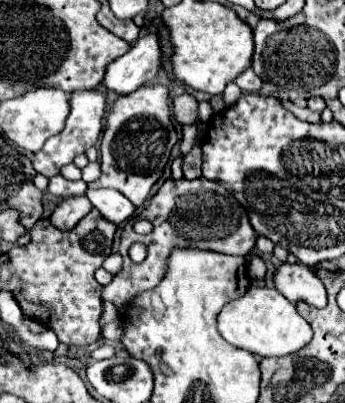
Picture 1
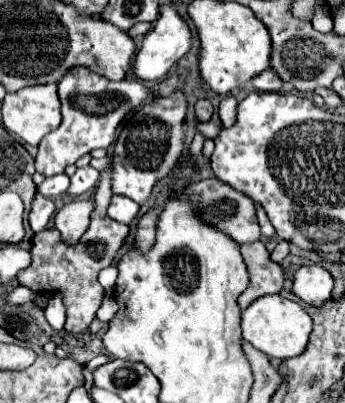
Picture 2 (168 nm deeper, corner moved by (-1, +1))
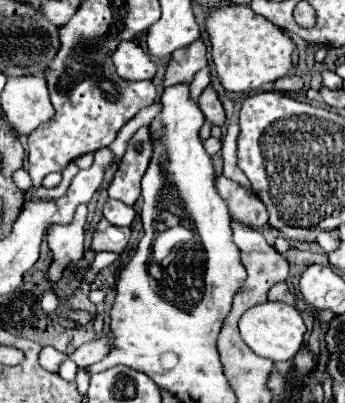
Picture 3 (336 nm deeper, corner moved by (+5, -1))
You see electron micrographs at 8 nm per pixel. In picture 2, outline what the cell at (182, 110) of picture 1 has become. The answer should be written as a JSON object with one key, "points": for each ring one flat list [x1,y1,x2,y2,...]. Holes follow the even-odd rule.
{"points":[[202,98,202,100,196,102,194,112,196,112,196,118,198,118,200,122,208,122,210,116,214,114,214,108,212,108,212,104,210,104,206,98]]}

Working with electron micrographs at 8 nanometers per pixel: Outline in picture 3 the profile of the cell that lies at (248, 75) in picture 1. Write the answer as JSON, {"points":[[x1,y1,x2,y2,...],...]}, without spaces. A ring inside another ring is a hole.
{"points":[[290,74,290,76,280,78,278,82,274,82,274,86,280,92,302,92,304,90,304,80,296,74]]}

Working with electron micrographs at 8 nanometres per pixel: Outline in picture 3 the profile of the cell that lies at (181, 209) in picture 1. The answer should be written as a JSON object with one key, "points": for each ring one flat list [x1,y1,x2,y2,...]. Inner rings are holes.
{"points":[[218,176,216,186,218,186,220,196,228,202,230,214,236,220,240,220,242,224,252,226,252,228,260,228,268,222,266,206,262,204,262,200,256,198,254,192,242,188,238,182,234,182,226,176]]}

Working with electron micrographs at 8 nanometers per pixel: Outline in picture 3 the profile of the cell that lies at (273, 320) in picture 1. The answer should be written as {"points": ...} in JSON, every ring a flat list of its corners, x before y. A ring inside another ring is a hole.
{"points":[[264,302,250,308,240,318,240,334,242,334,242,340,256,354,270,358,272,362,284,362,284,360,292,360,296,352,302,348,306,324,294,306,288,306,284,302]]}

